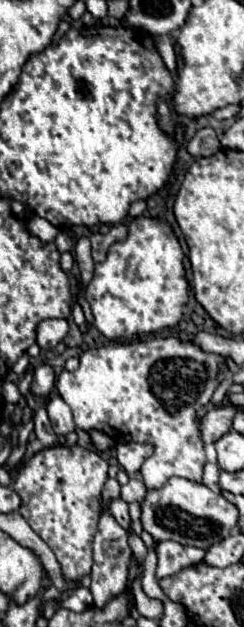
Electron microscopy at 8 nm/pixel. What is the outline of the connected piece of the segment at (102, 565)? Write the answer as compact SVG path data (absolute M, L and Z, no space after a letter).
M108 479L104 489L102 489L102 503L104 503L104 511L100 515L100 521L98 521L98 531L96 531L96 537L94 537L94 565L92 565L92 585L90 585L90 591L92 591L92 597L94 597L94 605L100 607L102 603L108 603L114 595L118 595L120 591L126 589L126 581L128 581L128 565L130 565L130 559L132 559L132 549L128 545L128 535L126 531L116 523L116 519L108 513L108 503L114 499L114 497L120 497L120 483L116 479Z

